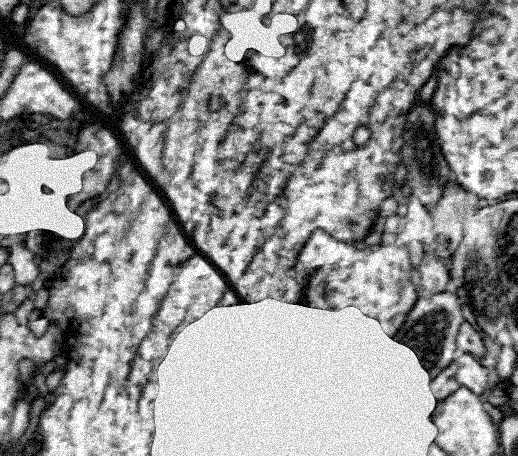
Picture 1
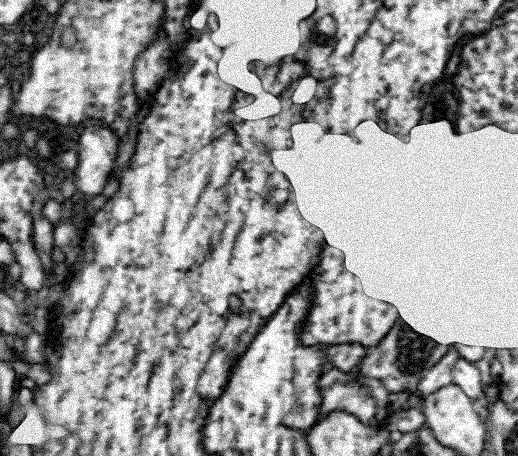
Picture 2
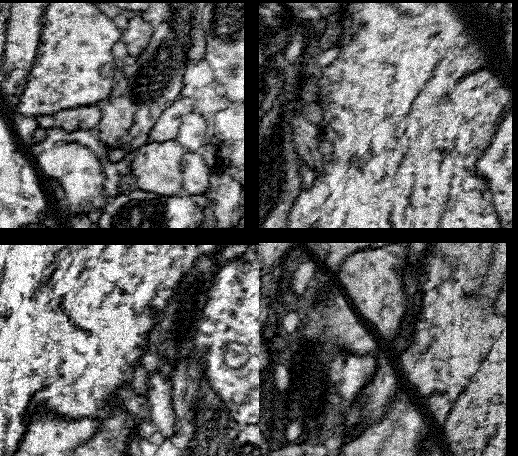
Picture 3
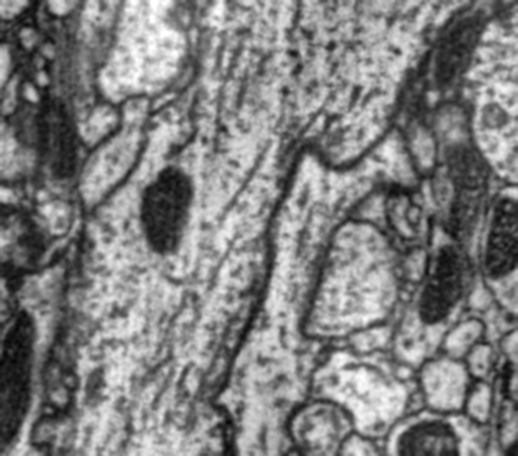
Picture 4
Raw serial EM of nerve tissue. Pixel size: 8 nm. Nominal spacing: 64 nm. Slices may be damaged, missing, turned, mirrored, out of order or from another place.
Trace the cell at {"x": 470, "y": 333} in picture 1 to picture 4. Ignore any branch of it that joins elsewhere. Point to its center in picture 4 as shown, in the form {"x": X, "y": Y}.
{"x": 479, "y": 359}

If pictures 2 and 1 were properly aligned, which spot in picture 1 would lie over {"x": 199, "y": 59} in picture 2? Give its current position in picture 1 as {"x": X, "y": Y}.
{"x": 169, "y": 76}

